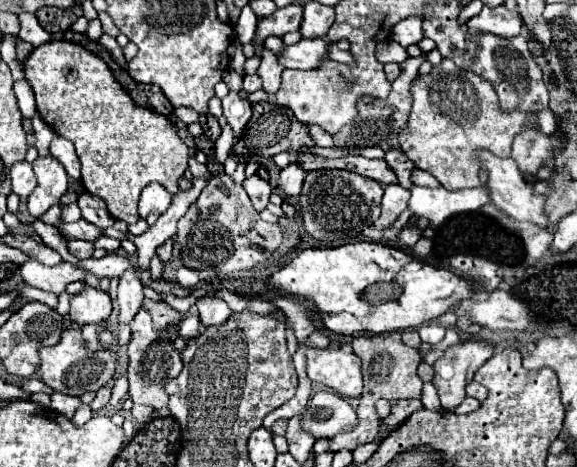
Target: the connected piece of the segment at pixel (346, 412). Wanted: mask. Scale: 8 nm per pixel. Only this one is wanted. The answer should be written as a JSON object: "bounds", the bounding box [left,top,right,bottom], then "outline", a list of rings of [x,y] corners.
{"bounds":[301,391,355,439],"outline":[[[319,391],[301,415],[301,429],[311,433],[315,439],[333,439],[339,433],[347,433],[355,421],[355,409],[343,397]]]}

